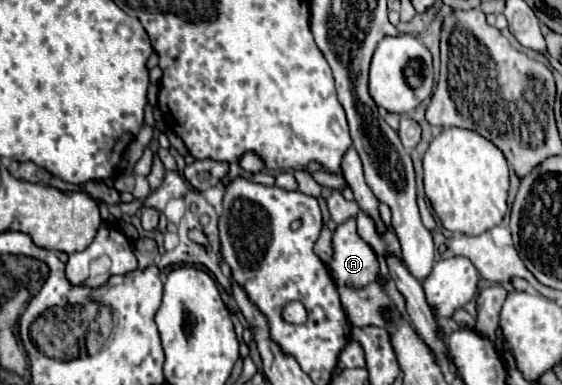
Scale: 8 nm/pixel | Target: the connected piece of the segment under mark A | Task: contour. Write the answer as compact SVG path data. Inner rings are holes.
M355 218L339 224L333 232L333 256L327 262L337 286L363 288L379 276L379 262L373 248L357 234Z

